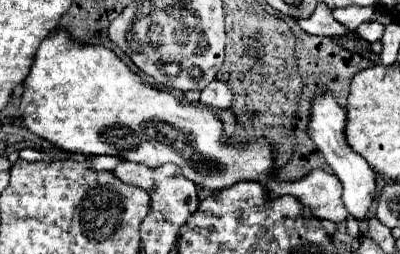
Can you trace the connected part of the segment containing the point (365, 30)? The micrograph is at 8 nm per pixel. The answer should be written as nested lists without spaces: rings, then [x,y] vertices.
[[[366,21],[366,23],[362,23],[362,25],[356,29],[356,33],[358,33],[358,35],[364,39],[364,41],[374,43],[374,41],[382,39],[384,27],[382,27],[380,23],[376,23],[376,21]]]

